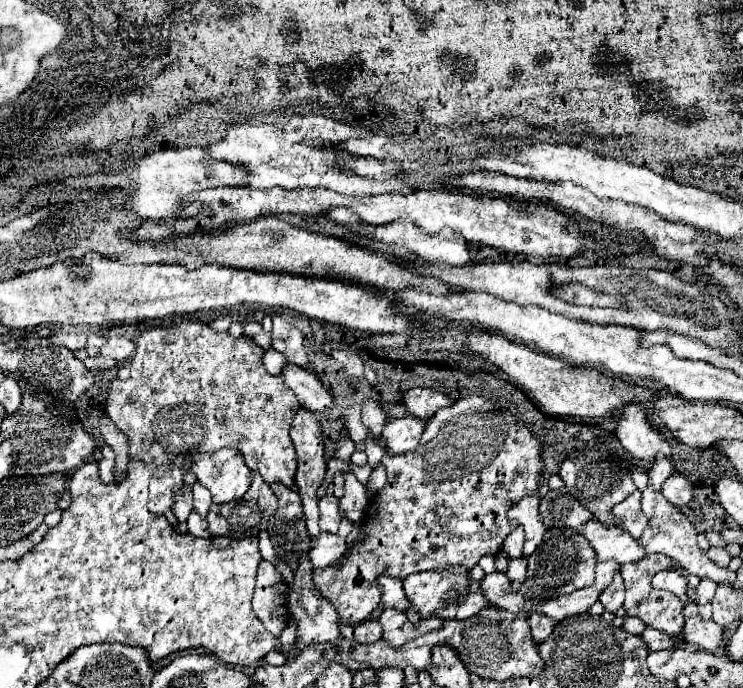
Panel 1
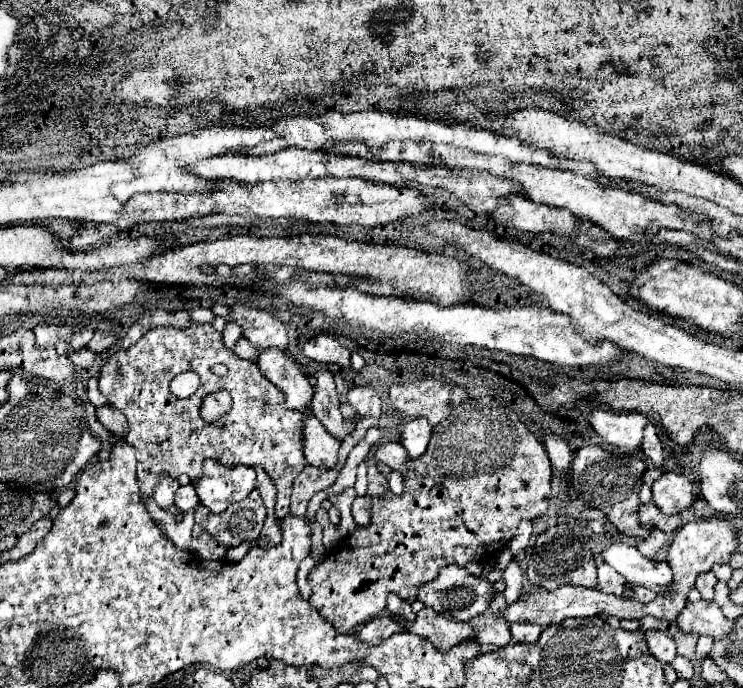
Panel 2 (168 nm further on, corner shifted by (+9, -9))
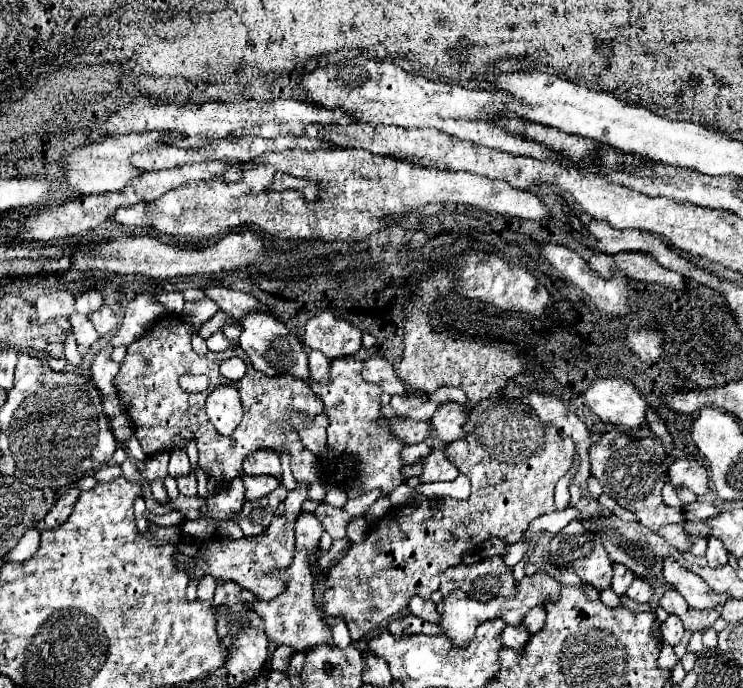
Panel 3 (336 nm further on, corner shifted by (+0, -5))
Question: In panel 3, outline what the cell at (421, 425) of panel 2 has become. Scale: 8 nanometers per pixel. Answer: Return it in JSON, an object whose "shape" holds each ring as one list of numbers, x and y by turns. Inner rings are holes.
{"shape":[[448,402,440,406,434,416,430,418,432,426,432,438,444,444,450,444,462,436,462,426,466,422,468,410,458,406,456,402]]}

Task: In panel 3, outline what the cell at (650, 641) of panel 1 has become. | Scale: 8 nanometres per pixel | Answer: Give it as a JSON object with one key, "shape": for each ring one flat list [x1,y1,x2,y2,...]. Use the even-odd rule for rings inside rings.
{"shape":[[670,614,662,624,660,624,660,636,662,636,662,642,664,644,670,644,672,648,680,644,682,636,684,636,684,628,682,628,682,622,678,616]]}

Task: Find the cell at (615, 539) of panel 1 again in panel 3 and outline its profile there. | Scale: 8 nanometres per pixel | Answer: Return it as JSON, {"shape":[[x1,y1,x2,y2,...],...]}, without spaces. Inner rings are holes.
{"shape":[[664,558,664,580,672,584,682,598,688,602,692,608,716,608,718,604,724,604,722,596,716,596,700,576,694,572,682,568,674,558]]}

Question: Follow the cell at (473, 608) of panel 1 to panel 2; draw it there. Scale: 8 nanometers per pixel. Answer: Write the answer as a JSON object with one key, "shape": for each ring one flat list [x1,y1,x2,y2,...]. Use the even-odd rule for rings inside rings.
{"shape":[[495,594,491,606,473,618,473,628,479,628,479,634,475,636,485,646,507,646,511,640,509,624,503,620,503,608,507,608,507,602,503,594]]}

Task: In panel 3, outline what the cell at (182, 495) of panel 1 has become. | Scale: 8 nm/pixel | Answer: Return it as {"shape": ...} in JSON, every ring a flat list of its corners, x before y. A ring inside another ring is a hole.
{"shape":[[174,448,174,452,170,454,168,474,170,474,172,478,178,478,178,476,186,476,186,474,190,474,190,462,188,462,188,456,186,456,186,452,182,452,180,448]]}

